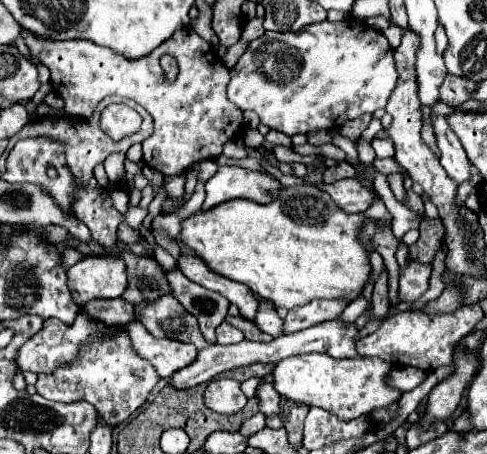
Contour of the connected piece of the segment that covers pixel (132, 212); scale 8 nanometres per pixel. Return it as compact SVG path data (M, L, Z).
M130 207L130 209L128 209L128 213L126 213L126 217L124 217L124 221L126 221L130 227L140 229L140 225L142 225L142 221L144 221L146 213L148 213L146 209L134 209L134 207Z

